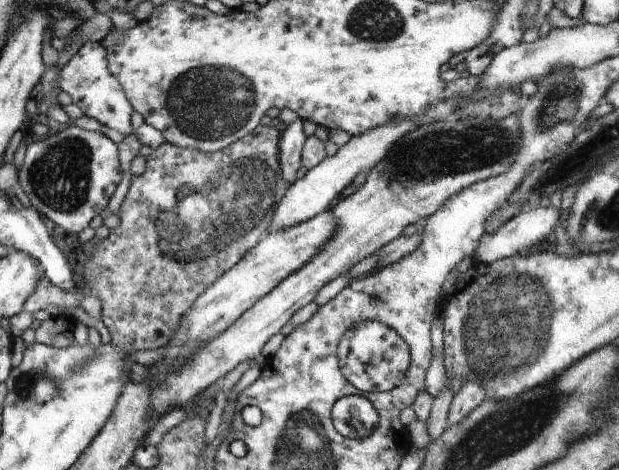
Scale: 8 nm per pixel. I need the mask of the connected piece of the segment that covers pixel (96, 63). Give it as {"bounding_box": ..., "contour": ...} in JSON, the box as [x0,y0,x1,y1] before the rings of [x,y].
{"bounding_box":[58,41,133,135],"contour":[[[85,41],[61,69],[58,83],[60,89],[65,91],[71,97],[71,101],[83,111],[83,115],[96,119],[121,135],[133,132],[131,127],[133,106],[129,103],[121,83],[107,69],[107,51],[100,41]]]}

